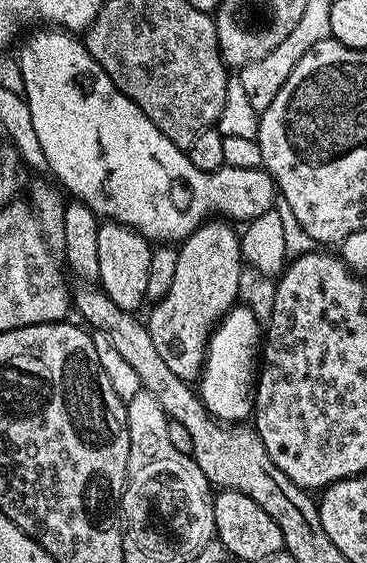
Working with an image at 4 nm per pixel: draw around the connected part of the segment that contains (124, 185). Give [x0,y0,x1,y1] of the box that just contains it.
[18,27,278,243]

